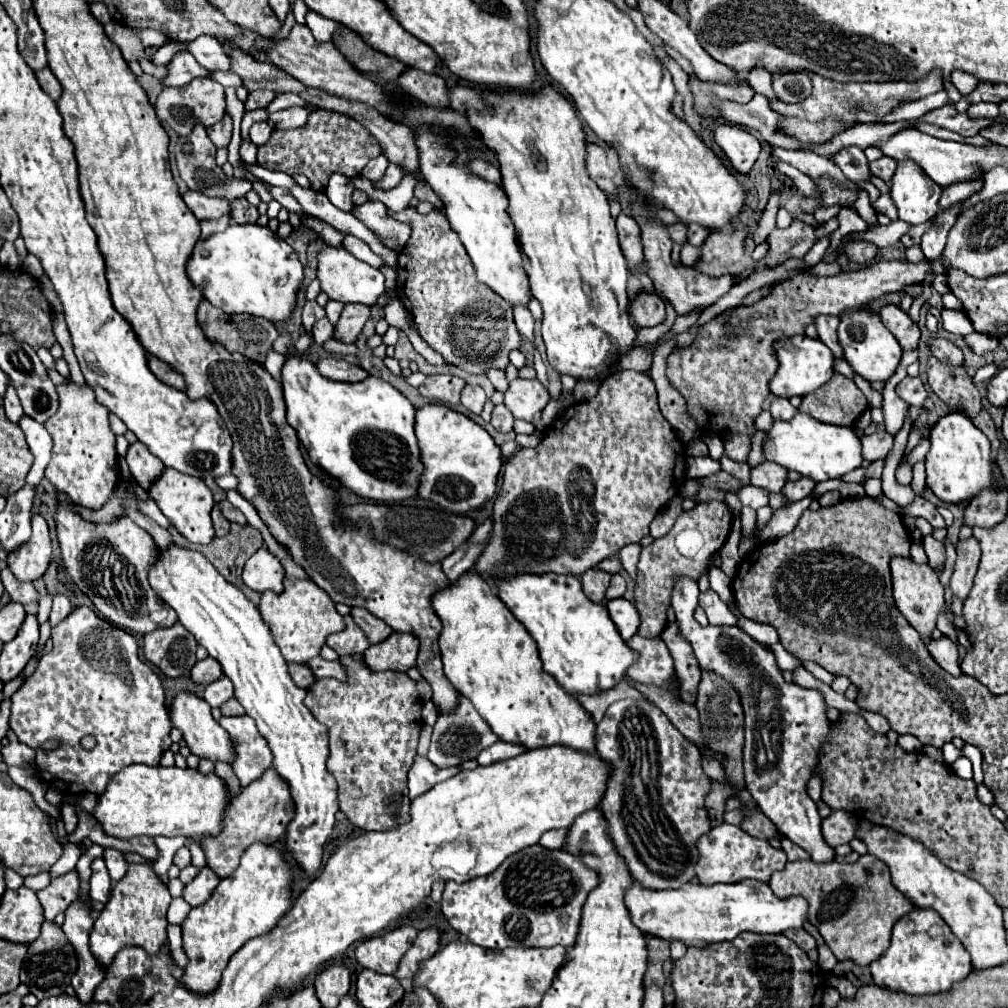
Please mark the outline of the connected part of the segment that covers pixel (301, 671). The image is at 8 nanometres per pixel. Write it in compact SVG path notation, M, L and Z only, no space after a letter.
M289 663L289 675L293 677L293 681L297 681L295 685L307 689L309 685L315 683L315 677L313 677L313 671L307 667L307 665L297 665L297 663Z

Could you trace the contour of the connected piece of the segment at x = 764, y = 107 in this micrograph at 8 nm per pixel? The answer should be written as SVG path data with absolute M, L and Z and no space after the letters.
M755 94L745 105L737 105L737 101L721 101L721 117L729 123L755 129L773 147L783 147L789 151L807 151L801 149L801 145L797 145L793 137L787 137L787 133L777 133L777 121L781 119L781 115L769 107L769 101L761 94Z

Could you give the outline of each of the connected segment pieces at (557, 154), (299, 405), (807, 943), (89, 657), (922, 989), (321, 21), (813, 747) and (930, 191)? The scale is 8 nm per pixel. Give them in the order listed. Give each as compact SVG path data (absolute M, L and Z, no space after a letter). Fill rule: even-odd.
M543 87L533 95L519 95L515 91L493 93L487 99L493 109L471 109L467 115L479 137L495 151L501 165L503 189L509 197L507 211L513 217L523 251L523 269L529 277L533 297L543 307L543 341L547 345L549 365L559 375L571 375L577 381L599 385L619 357L635 349L637 329L631 325L627 311L629 269L619 247L615 219L609 213L609 199L585 169L587 153L581 121L573 105L553 87Z
M291 357L283 365L283 393L287 423L297 431L309 459L339 479L349 491L373 501L403 501L417 497L423 461L415 437L415 407L411 401L381 377L367 377L359 383L337 383L319 375L311 361Z
M789 929L789 931L785 931L785 935L787 935L789 939L793 939L803 951L815 949L815 939L813 939L805 929Z
M77 607L59 625L51 629L51 641L53 649L47 655L43 655L37 671L29 679L25 679L21 689L11 697L9 721L17 739L35 749L35 763L41 777L51 787L57 787L73 795L85 791L101 795L105 793L113 775L117 775L123 767L133 763L159 765L161 753L167 751L173 743L169 737L173 725L165 709L163 685L159 677L151 671L151 667L139 659L137 639L131 633L101 619L93 609ZM89 733L93 733L97 737L97 743L105 747L95 747L91 751L83 749L79 741L83 735ZM49 737L67 737L67 741L55 749L41 749L41 745L49 741Z
M913 909L911 913L903 915L895 923L895 927L893 927L893 935L891 935L889 949L881 955L881 959L877 959L877 961L873 961L869 965L871 977L873 977L873 981L879 987L887 987L887 989L893 989L893 991L905 991L909 995L945 993L957 981L963 981L971 969L973 967L971 967L969 953L965 951L965 947L961 945L961 941L957 941L957 937L953 935L953 931L945 925L945 921L933 909Z
M307 11L305 23L307 23L307 27L311 29L313 37L315 37L315 39L321 39L321 41L331 41L331 35L333 35L335 29L337 29L337 23L329 21L329 19L321 17L319 13L313 13L313 11Z
M679 579L673 591L671 607L677 615L677 625L681 637L689 641L693 655L703 671L717 673L721 679L725 679L741 699L741 707L745 713L745 743L743 743L743 767L745 767L745 787L757 801L759 809L777 825L777 829L789 837L793 843L797 843L801 849L805 849L815 863L831 863L835 861L835 849L825 845L825 837L821 837L821 815L815 805L815 801L807 793L807 783L817 769L821 743L827 741L831 721L827 717L827 703L821 691L817 689L805 689L797 683L787 683L783 679L783 669L775 661L775 653L761 645L757 639L753 639L749 633L745 633L741 627L727 627L727 625L709 625L703 627L695 621L693 611L699 601L699 587L693 579Z
M901 161L891 179L891 199L897 205L899 219L919 225L939 213L943 187L929 181L915 161Z

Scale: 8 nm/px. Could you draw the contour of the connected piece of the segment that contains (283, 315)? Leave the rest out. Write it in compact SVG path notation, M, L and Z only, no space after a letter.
M229 225L225 231L215 233L205 241L199 241L189 259L187 273L193 285L197 285L203 291L203 297L221 311L249 313L273 323L291 317L297 303L297 291L303 283L303 265L297 259L291 245L285 243L275 231L261 225Z

